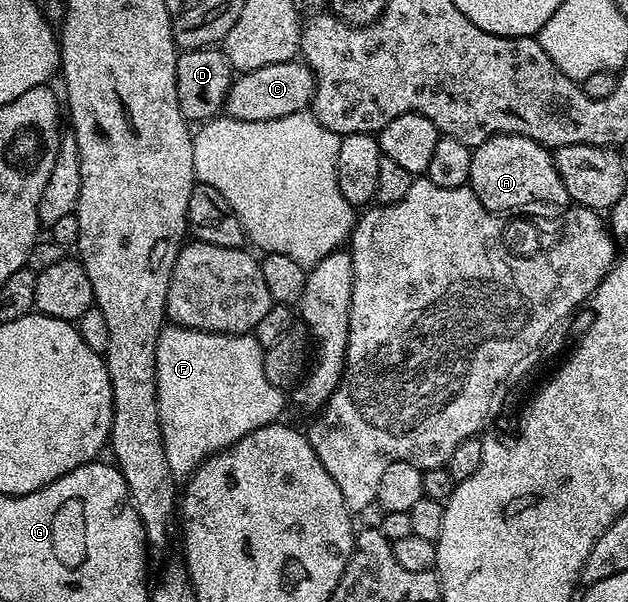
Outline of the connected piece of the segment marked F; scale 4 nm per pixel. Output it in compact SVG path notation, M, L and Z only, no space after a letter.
M178 326L164 327L157 342L157 358L155 369L157 370L157 410L159 411L159 425L161 426L161 438L165 446L165 459L169 461L169 470L174 474L176 481L186 481L195 473L202 464L211 456L217 455L221 450L233 446L245 434L253 434L253 430L261 430L261 426L269 426L280 419L283 412L284 389L273 386L268 378L265 378L265 366L263 365L264 349L254 338L254 335L226 336L220 332L198 332L192 328L180 328Z

